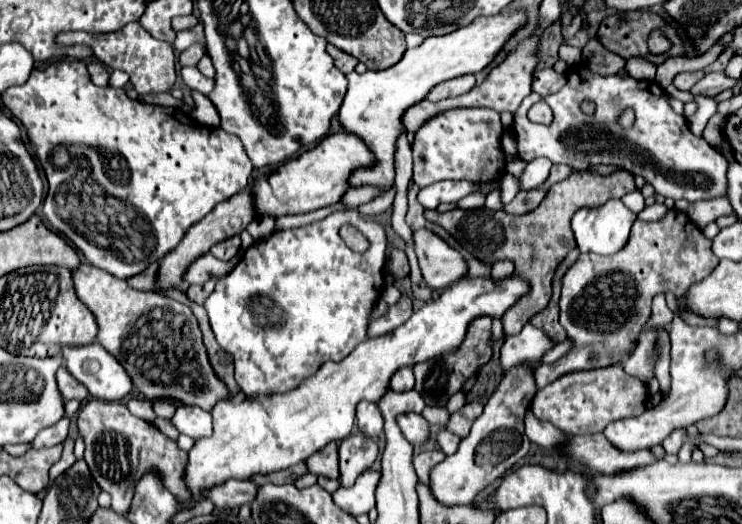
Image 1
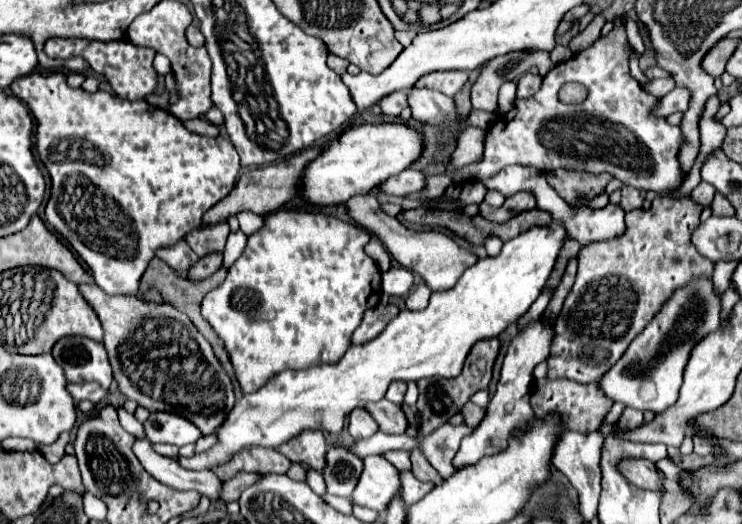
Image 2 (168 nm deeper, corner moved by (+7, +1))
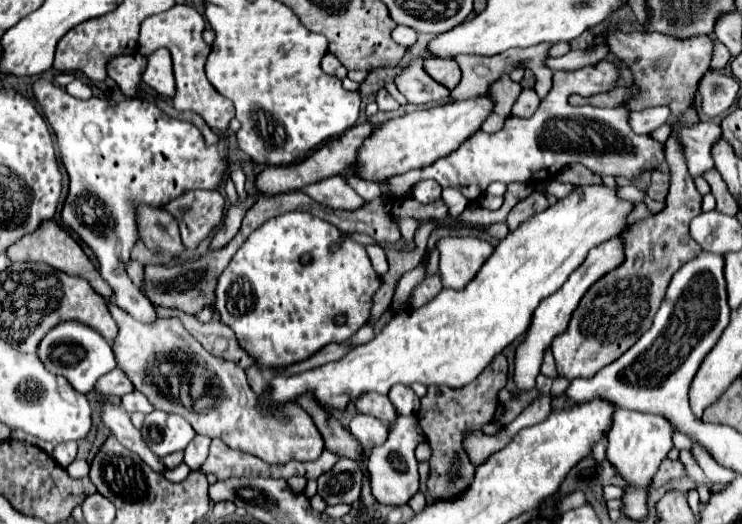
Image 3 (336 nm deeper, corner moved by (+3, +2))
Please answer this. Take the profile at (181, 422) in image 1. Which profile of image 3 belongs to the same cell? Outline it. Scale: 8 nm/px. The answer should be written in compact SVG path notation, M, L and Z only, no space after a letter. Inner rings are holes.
M154 411L152 415L146 417L142 425L142 437L144 443L156 453L156 457L164 459L166 455L174 451L186 449L186 445L194 439L196 431L184 417L180 415L170 415L164 411Z

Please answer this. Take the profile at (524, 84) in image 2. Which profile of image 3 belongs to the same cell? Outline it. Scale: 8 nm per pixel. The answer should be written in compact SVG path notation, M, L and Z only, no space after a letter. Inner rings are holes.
M524 89L518 97L518 101L512 107L512 115L514 117L532 117L534 111L538 109L538 105L540 105L540 99L538 99L536 91L534 89Z

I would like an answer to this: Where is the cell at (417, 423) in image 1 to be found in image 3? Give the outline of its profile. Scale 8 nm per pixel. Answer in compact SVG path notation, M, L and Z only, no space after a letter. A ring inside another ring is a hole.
M362 393L356 401L354 401L358 413L364 413L364 415L372 415L376 419L380 419L382 423L392 423L398 413L394 409L394 405L390 403L390 399L386 395L378 395L378 393Z

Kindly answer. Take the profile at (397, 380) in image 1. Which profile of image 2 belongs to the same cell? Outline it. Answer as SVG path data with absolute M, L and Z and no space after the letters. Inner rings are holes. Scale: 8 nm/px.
M392 382L392 386L386 392L386 398L394 404L402 404L404 394L406 394L406 382Z

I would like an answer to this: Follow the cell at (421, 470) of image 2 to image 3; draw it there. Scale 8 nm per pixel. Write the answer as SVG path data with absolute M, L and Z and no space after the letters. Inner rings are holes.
M504 355L496 357L492 365L470 385L452 389L452 387L440 387L430 385L428 393L422 397L422 405L418 411L418 423L426 435L426 441L432 447L430 457L430 481L428 481L428 493L434 499L440 501L452 501L452 497L460 497L468 485L472 485L472 477L476 475L476 465L468 461L468 455L462 449L464 433L468 429L478 429L476 433L482 433L482 427L492 423L494 413L498 409L498 393L504 389L508 381L508 361Z

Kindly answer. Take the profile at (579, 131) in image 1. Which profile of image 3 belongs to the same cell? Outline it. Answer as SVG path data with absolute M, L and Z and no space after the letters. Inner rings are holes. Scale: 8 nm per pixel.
M610 61L588 65L576 71L556 71L554 85L548 97L540 103L530 119L508 117L504 129L498 133L474 133L454 153L434 161L432 165L412 169L408 173L388 177L384 183L390 187L394 201L410 199L412 189L422 179L434 179L440 187L454 187L466 199L476 201L490 183L532 183L554 177L564 165L582 163L598 175L636 179L646 169L654 169L664 161L664 147L648 135L636 135L628 127L628 109L600 109L584 107L586 111L570 111L570 95L594 95L612 89L618 79L618 69Z

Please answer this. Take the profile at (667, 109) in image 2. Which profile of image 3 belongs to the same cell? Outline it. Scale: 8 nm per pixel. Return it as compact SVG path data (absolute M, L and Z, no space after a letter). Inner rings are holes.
M648 107L644 111L634 111L628 117L628 125L634 133L652 133L654 129L658 129L660 125L664 125L670 117L670 109L668 107Z

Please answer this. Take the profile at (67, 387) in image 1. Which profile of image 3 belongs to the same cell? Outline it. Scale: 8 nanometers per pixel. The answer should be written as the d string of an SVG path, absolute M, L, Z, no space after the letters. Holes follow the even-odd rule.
M112 369L110 373L106 373L98 383L96 383L96 391L104 397L122 397L130 391L134 391L132 381L128 379L128 375L124 371Z

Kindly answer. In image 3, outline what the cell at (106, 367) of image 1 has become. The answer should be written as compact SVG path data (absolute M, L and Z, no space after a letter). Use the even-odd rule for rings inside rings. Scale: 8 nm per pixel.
M62 321L60 325L52 327L38 345L38 357L50 373L66 377L68 383L78 393L84 393L84 395L94 389L96 381L104 373L108 373L116 367L114 351L108 345L108 341L100 333L96 333L96 329L92 329L84 323L78 323L78 321Z

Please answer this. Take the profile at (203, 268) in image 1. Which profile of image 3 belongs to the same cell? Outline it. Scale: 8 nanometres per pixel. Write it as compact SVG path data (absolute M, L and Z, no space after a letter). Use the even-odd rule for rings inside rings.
M140 205L140 209L136 209L136 223L140 229L140 239L150 251L168 251L172 257L178 257L184 251L176 221L164 209Z

